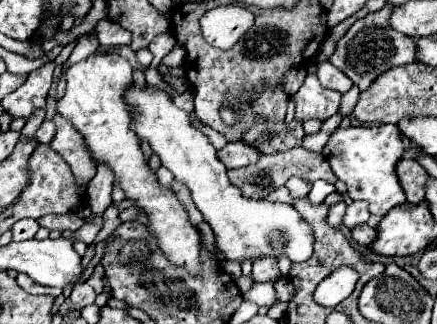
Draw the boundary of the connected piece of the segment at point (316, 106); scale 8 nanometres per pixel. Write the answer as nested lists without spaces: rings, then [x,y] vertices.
[[[307,73],[305,83],[293,95],[293,99],[295,99],[295,119],[297,119],[297,113],[301,113],[301,121],[329,119],[339,111],[341,93],[321,87],[319,79]]]

